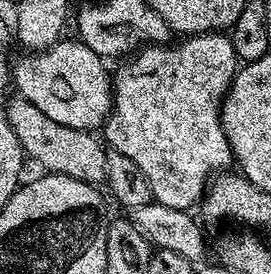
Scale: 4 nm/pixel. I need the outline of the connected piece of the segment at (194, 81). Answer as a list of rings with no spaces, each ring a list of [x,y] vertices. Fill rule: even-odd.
[[[223,31],[187,35],[180,41],[183,41],[180,43],[180,45],[172,44],[170,47],[140,48],[138,52],[134,54],[134,56],[132,56],[130,59],[124,60],[122,64],[120,64],[124,65],[121,66],[119,70],[114,70],[111,114],[107,116],[106,122],[102,126],[101,133],[105,138],[105,141],[105,136],[107,136],[108,142],[106,141],[106,144],[110,146],[114,152],[129,155],[129,159],[133,159],[133,163],[137,163],[137,167],[141,167],[141,175],[145,175],[145,179],[149,183],[151,195],[155,203],[164,204],[165,207],[191,211],[194,210],[194,205],[196,208],[196,206],[202,202],[203,194],[206,193],[207,186],[212,178],[224,171],[230,170],[233,165],[231,148],[229,147],[229,139],[223,130],[221,106],[223,103],[223,97],[231,85],[231,80],[234,79],[236,75],[237,58],[235,52],[233,51],[233,43],[231,42],[230,36]]]

